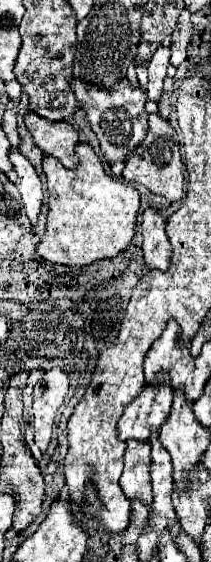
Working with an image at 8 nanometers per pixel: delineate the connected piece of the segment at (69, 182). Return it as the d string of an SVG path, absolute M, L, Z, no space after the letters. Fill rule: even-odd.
M77 143L75 153L79 155L77 169L67 169L61 165L61 161L53 157L43 159L43 173L47 175L47 191L49 191L49 213L47 213L47 229L45 235L37 247L37 253L51 263L67 265L67 267L85 267L101 259L111 259L123 253L133 235L135 235L135 223L137 223L137 211L139 211L139 191L131 183L121 183L109 177L91 149L89 143Z

